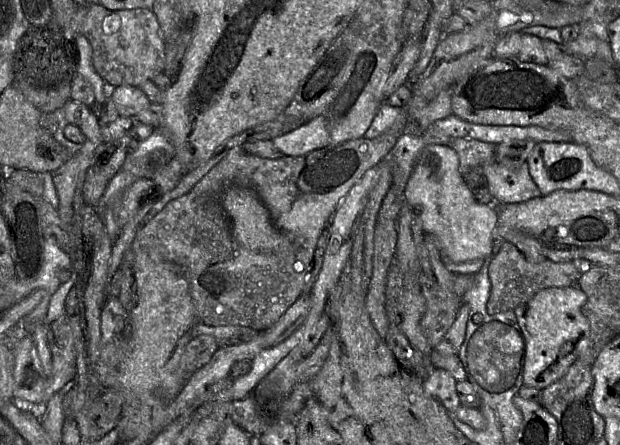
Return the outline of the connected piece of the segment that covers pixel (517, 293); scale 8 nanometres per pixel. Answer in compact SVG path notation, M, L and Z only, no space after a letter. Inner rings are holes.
M504 241L488 266L491 288L486 305L487 312L494 315L513 311L546 288L576 286L581 273L582 270L575 262L554 262L549 259L538 263L530 262L518 248Z

